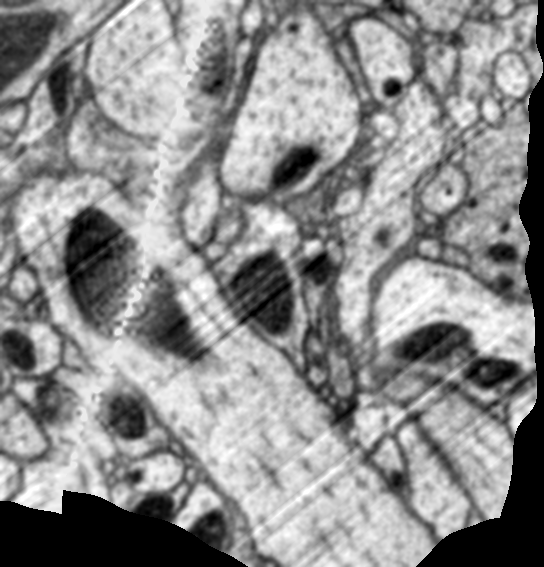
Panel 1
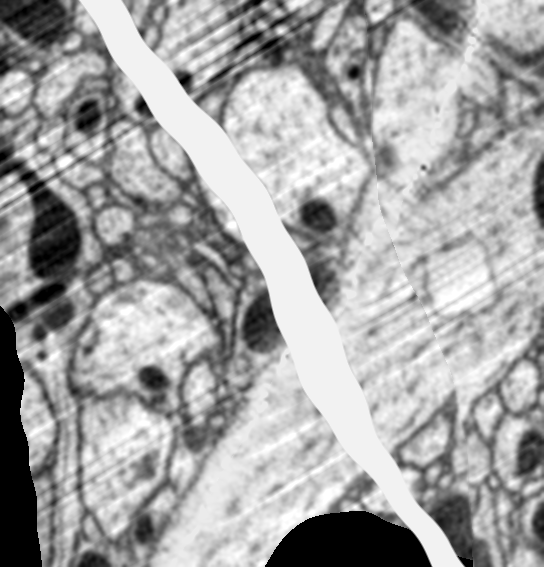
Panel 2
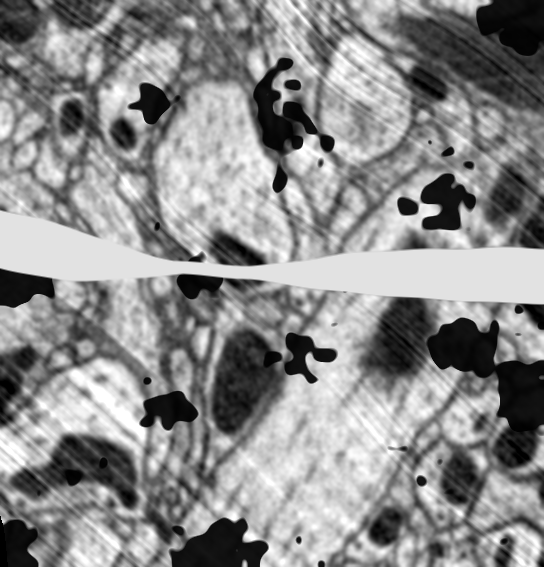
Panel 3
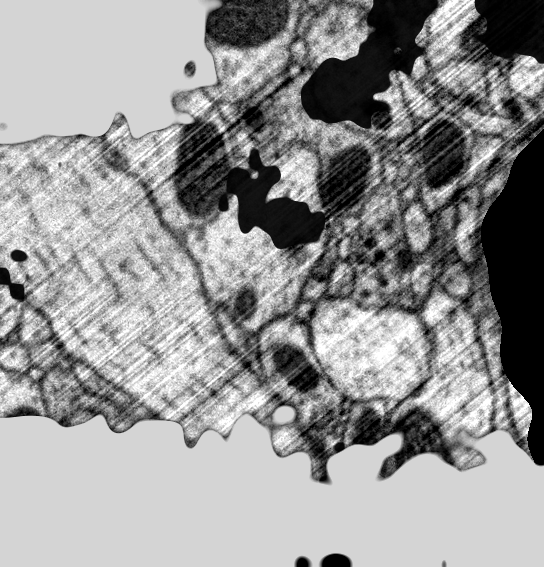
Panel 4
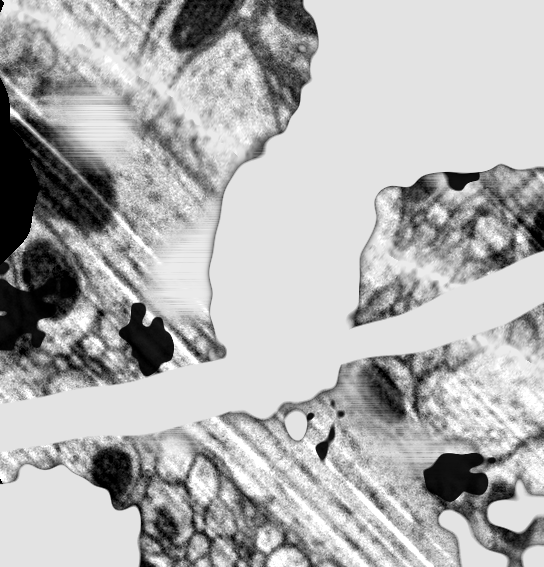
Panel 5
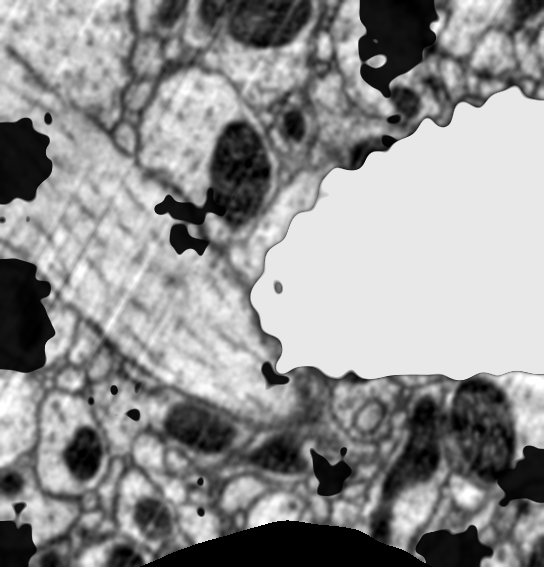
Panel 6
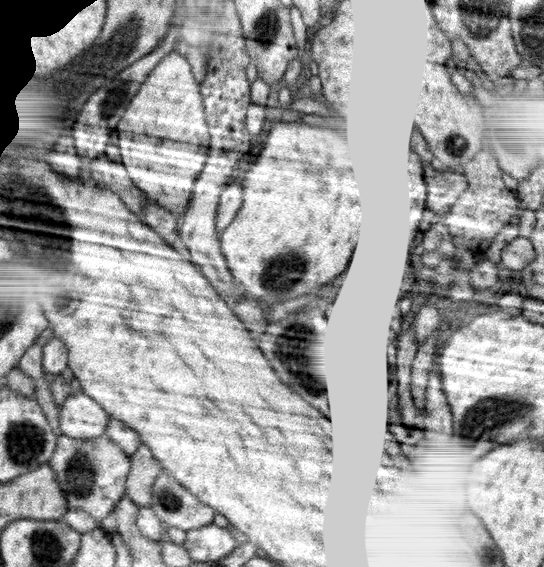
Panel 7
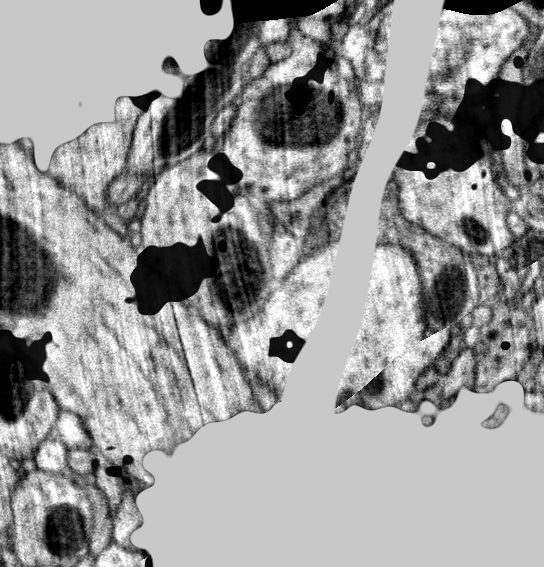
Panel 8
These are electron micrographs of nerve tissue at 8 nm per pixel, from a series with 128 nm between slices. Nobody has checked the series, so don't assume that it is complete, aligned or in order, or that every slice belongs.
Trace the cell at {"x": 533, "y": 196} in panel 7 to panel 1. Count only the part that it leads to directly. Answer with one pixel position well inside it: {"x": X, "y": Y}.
{"x": 483, "y": 42}

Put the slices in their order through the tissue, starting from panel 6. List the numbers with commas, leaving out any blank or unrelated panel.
6, 4, 8, 5, 2, 7, 3, 1

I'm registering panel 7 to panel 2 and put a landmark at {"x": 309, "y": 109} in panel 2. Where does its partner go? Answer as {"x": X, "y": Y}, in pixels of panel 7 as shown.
{"x": 272, "y": 184}

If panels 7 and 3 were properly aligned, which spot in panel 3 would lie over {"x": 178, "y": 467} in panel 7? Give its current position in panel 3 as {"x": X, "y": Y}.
{"x": 370, "y": 500}

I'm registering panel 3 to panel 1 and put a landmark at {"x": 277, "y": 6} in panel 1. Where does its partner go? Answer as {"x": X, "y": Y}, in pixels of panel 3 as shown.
{"x": 234, "y": 39}

